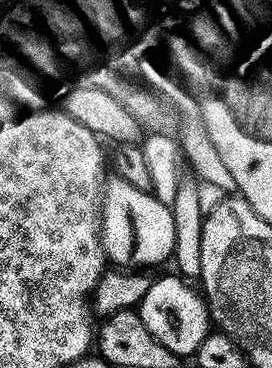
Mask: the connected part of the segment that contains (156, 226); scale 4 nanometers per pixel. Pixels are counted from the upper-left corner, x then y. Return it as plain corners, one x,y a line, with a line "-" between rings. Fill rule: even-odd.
109,179
102,188
102,199
98,205
98,233
100,250
113,265
121,269
148,270
151,264
160,264
171,257
175,250
175,226
171,207
163,204
151,191
130,186
130,182

